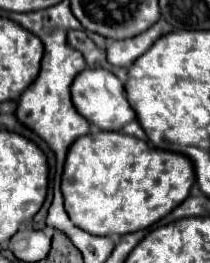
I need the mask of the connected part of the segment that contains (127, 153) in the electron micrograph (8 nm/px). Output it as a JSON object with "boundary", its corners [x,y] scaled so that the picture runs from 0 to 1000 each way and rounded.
{"boundary":[[[467,498],[324,567],[295,734],[343,848],[438,894],[600,894],[705,871],[838,795],[924,703],[914,612],[867,582],[743,567],[581,498]]]}

